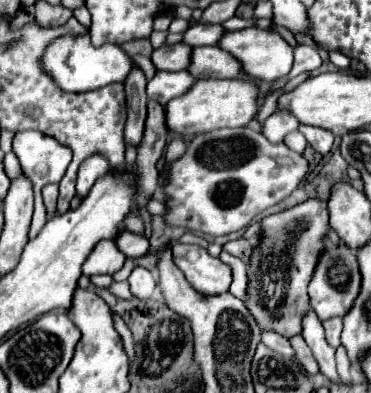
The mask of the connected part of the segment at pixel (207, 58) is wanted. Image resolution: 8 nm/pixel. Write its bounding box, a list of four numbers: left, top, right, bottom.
[188,46,242,78]

